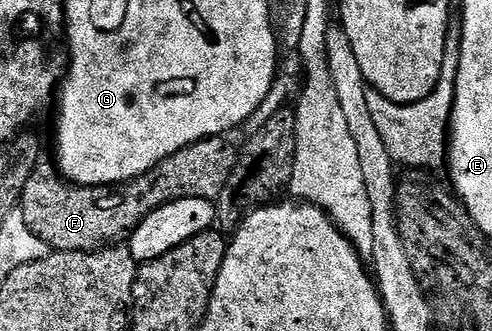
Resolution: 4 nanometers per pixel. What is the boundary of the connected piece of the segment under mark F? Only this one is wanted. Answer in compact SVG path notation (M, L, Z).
M223 137L203 139L173 153L151 171L113 187L78 187L69 183L50 162L40 162L23 190L25 225L57 251L101 251L124 241L157 209L186 199L218 200L239 162L239 151Z

